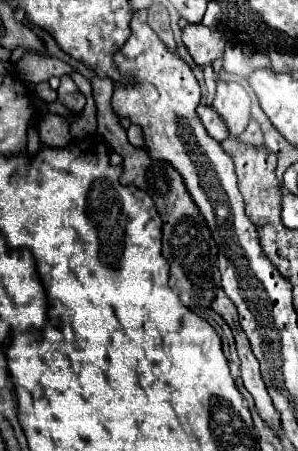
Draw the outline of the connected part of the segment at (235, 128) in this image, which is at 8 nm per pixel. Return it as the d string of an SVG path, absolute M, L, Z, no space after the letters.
M217 80L217 94L213 100L213 108L225 120L231 136L239 136L245 130L247 122L251 120L249 94L245 92L243 86L239 86L235 82Z

